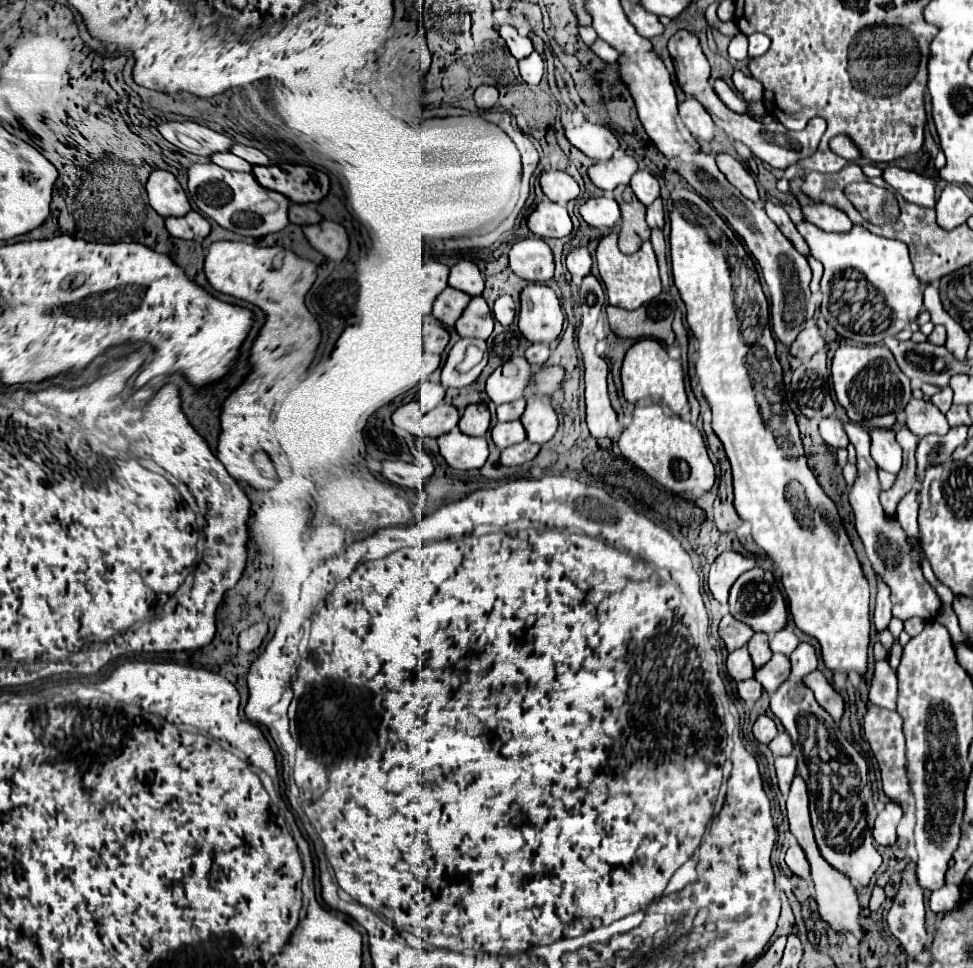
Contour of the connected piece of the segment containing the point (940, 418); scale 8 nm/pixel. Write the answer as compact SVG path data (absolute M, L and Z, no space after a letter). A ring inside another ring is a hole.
M911 400L905 408L907 412L907 428L919 438L929 434L947 434L949 422L939 408L929 400Z

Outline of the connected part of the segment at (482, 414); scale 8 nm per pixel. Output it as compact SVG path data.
M469 404L459 420L459 428L467 436L485 436L489 428L489 408L485 404Z

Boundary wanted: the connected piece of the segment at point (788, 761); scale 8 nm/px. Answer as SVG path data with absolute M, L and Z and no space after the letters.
M783 756L783 758L775 758L775 770L777 770L777 780L779 780L779 790L787 796L791 780L795 776L795 756Z

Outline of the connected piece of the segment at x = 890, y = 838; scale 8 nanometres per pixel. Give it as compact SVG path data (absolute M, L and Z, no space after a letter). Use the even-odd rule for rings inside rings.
M887 802L885 810L877 816L875 828L873 828L873 838L875 838L877 844L881 844L881 846L891 846L891 844L895 844L895 840L897 840L895 828L897 828L901 816L903 816L903 812L901 812L899 804Z

